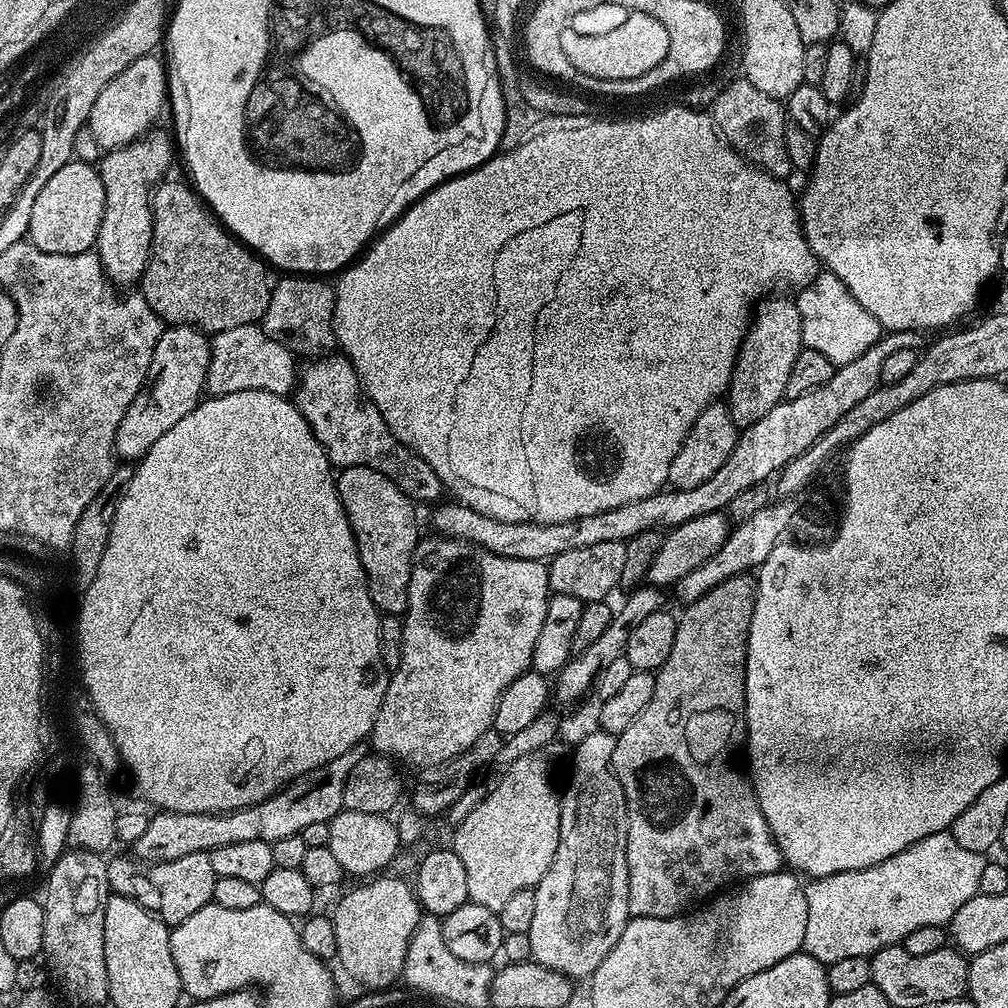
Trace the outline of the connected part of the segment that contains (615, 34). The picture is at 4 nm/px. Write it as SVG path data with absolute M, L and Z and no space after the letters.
M628 12L621 24L608 28L605 32L579 32L576 26L569 26L560 31L560 48L570 58L570 66L581 76L593 76L599 82L608 79L634 79L657 66L670 50L670 34L658 18L648 12Z

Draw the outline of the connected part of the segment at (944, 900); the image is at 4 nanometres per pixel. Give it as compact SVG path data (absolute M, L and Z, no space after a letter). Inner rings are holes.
M951 831L939 832L938 834L930 834L930 838L922 838L918 842L914 842L906 850L902 850L898 854L894 854L894 858L886 858L886 862L878 862L878 866L870 866L862 870L850 870L842 874L834 874L833 876L817 876L809 879L804 884L804 893L806 894L806 938L804 939L803 951L815 958L822 965L830 965L839 962L842 958L858 958L866 956L871 958L878 950L890 948L899 945L907 938L911 932L920 932L923 928L940 928L951 925L954 914L960 909L965 902L970 902L970 898L978 895L980 887L978 882L982 879L982 870L986 863L985 853L975 852L974 850L966 850L959 842L954 842Z

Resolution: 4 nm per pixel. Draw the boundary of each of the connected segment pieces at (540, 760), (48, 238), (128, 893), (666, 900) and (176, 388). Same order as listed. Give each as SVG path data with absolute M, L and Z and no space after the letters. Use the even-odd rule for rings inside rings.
M541 750L539 752L528 753L524 758L519 758L513 765L505 767L502 774L504 777L486 794L486 798L482 798L482 802L478 802L478 806L474 806L474 810L470 810L470 814L466 814L466 818L461 824L455 825L454 832L456 837L450 841L452 851L458 854L458 858L462 858L462 866L466 869L466 890L468 891L468 899L471 903L478 906L486 906L494 913L502 910L503 904L511 898L517 890L526 888L535 888L537 882L546 874L546 870L550 870L550 866L554 862L554 854L558 850L558 838L560 837L560 798L561 793L556 792L556 784L552 781L552 756L551 751Z
M72 159L62 166L58 174L42 186L42 194L34 201L34 211L30 213L30 230L27 239L38 250L46 250L50 254L82 254L95 245L98 238L98 226L104 224L104 207L106 206L106 190L102 186L102 178L95 164L84 164Z
M207 852L186 854L186 858L174 858L174 862L146 864L131 854L111 857L108 860L108 887L117 896L125 896L146 911L152 912L169 926L186 922L190 914L198 914L202 906L212 903L214 894L214 866L210 866Z
M743 574L726 578L709 590L697 601L689 603L684 613L679 613L674 634L674 646L670 649L670 658L655 673L654 698L646 705L646 710L626 726L624 732L616 736L616 745L612 755L612 773L622 786L628 811L628 837L626 838L626 862L628 863L628 910L633 917L666 918L687 913L697 902L719 893L725 886L737 882L753 880L762 874L774 874L781 871L780 851L766 826L766 818L760 809L752 781L743 771L736 769L736 752L732 747L743 741L746 736L744 726L744 671L746 670L746 650L750 634L750 618L754 614L756 601L756 582L751 575Z
M168 326L158 338L158 346L154 346L154 358L150 362L148 377L144 387L130 402L130 410L126 410L126 418L118 424L116 435L116 454L121 461L139 462L190 410L194 410L206 392L208 379L208 359L212 353L209 337L198 328L190 326Z

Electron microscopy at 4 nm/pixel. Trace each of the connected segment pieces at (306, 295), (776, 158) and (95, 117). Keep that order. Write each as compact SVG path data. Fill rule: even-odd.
M288 274L283 277L285 280L275 281L272 284L272 293L270 294L270 302L266 306L266 314L262 321L264 333L270 338L274 338L274 342L278 342L282 346L286 346L294 354L300 352L304 358L312 358L317 354L324 354L329 351L328 347L336 344L336 334L334 331L334 321L332 315L336 309L336 289L331 283L327 284L327 279L313 278L308 274Z
M737 78L715 93L710 115L724 143L748 163L777 178L793 175L790 154L786 150L786 108L781 101L770 98L770 94L762 94L750 81Z
M159 55L143 56L135 62L130 62L102 94L98 94L94 101L94 110L90 110L90 118L86 127L90 134L94 134L98 146L102 150L121 148L134 142L145 132L153 127L152 124L160 116L160 111L165 111L168 100L168 74L163 59Z

